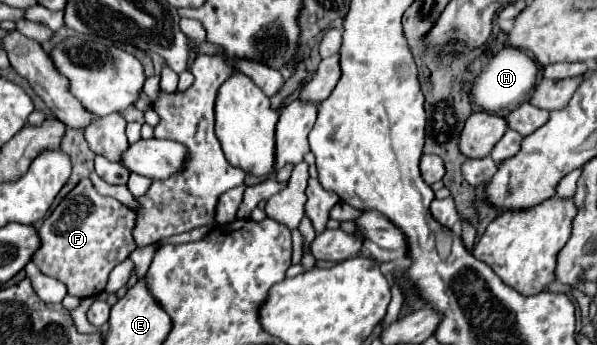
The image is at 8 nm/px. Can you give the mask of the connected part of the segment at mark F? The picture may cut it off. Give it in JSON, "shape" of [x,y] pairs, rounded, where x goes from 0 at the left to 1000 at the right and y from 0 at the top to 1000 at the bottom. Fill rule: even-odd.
{"shape":[[[127,539],[77,632],[64,667],[70,719],[57,736],[54,759],[70,794],[87,800],[111,823],[114,852],[147,864],[178,835],[184,783],[214,748],[228,719],[221,690],[224,614],[191,574],[147,562],[147,539]]]}

